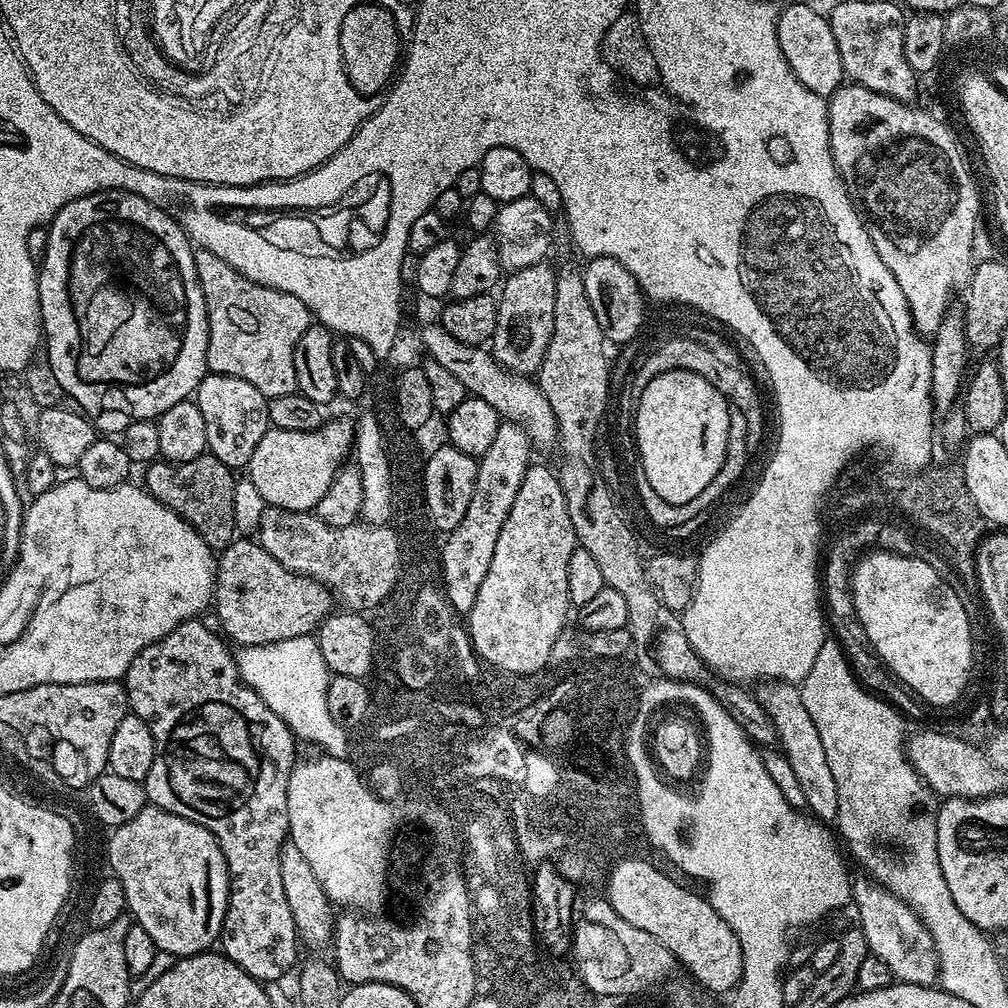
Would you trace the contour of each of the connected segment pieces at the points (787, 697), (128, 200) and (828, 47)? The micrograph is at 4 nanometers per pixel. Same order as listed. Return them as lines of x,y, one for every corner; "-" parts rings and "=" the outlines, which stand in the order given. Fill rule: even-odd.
764,682
759,688
760,705
766,710
766,714
770,714
770,722
774,722
779,749
789,760
790,767
802,786
808,804
807,811
821,822
835,821
838,814
838,786
834,782
834,774
830,774
830,762
826,762
822,738
818,738
818,730
815,729
810,714
806,714
799,687
787,682
=
106,190
64,204
62,210
58,210
56,217
47,225
46,250
44,257
38,262
36,273
42,340
46,345
50,370
54,370
54,378
58,378
58,386
62,386
65,397
69,401
73,400
71,403
91,420
97,433
100,434
122,434
126,430
126,426
130,426
134,422
156,420
166,410
170,410
170,406
189,399
206,375
208,307
204,304
200,279
196,273
194,245
179,219
175,215
168,215
172,214
161,208
159,204
142,198
138,194
122,190
=
805,2
781,7
778,26
776,27
778,42
782,46
782,54
786,54
786,62
790,62
790,70
806,86
806,90
814,90
814,94
830,98
845,83
846,77
842,66
842,54
838,54
838,42
834,42
834,34
828,25
828,16
815,13

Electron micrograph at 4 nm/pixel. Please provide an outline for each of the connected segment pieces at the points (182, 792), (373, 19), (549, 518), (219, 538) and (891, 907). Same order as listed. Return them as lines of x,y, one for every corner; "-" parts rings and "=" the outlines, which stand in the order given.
199,619
187,620
179,624
170,634
166,634
158,642
143,648
134,658
134,662
128,667
122,681
126,693
126,703
131,715
142,718
142,722
152,725
154,742
156,743
156,757
154,766
150,766
150,774
142,781
144,790
148,794
149,801
157,808
165,808
167,812
178,814
190,822
202,825
210,830
215,836
220,849
224,851
224,859
228,861
228,909
224,919
224,930
222,933
223,955
233,960
246,974
250,974
256,980
265,982
268,980
285,979
288,971
295,969
298,964
296,960
296,948
298,949
298,937
294,926
294,917
290,915
290,906
286,902
286,890
282,890
282,866
280,865
280,851
289,839
288,835
288,779
293,768
298,763
296,757
297,737
249,684
245,684
240,678
240,671
236,665
236,657
233,649
226,643
225,637
219,631
211,632
206,625
200,624
=
379,2
357,3
350,10
350,14
346,14
340,31
340,49
344,69
354,90
358,90
364,96
375,97
376,92
383,93
389,87
390,81
397,75
398,65
402,60
400,40
402,33
396,28
396,19
=
533,462
526,470
526,478
522,478
522,486
518,490
517,497
514,498
514,506
510,506
510,514
506,514
506,522
502,526
502,534
498,534
498,546
494,546
494,558
490,558
490,570
486,578
482,578
482,590
478,590
478,598
474,606
466,614
466,636
472,639
474,652
480,657
485,665
500,669
501,672
513,672
519,676
525,676
531,672
543,672
549,667
552,656
552,647
556,644
556,639
560,636
560,631
564,628
564,623
568,620
570,605
568,602
568,591
566,590
566,565
570,563
570,554
578,547
574,526
570,522
570,514
566,510
566,498
562,494
560,477
555,471
552,472
544,464
=
205,454
190,462
169,464
153,462
147,465
143,487
158,502
181,516
214,550
223,550
237,539
234,522
234,486
237,477
218,458
=
871,878
852,880
851,903
856,904
858,926
862,934
866,934
868,951
877,956
892,971
893,977
901,984
937,983
940,974
938,954
934,950
934,938
930,938
930,930
924,923
894,894
890,894
882,885

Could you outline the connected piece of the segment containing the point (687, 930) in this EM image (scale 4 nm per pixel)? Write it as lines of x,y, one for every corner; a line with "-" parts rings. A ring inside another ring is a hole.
647,858
635,860
624,864
615,874
615,879
608,881
606,899
614,906
614,910
630,926
638,926
638,930
646,930
666,950
675,956
676,960
685,969
692,971
692,976
704,988
712,992
731,993
740,983
742,974
742,944
730,930
728,923
714,910
711,900
705,899
699,892
685,886
683,883
675,884
668,872
658,869
-
692,948
724,948
724,960
692,960

